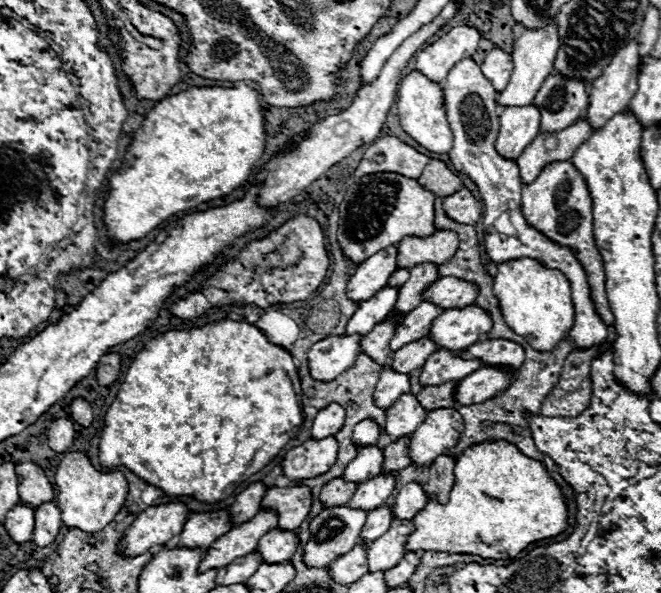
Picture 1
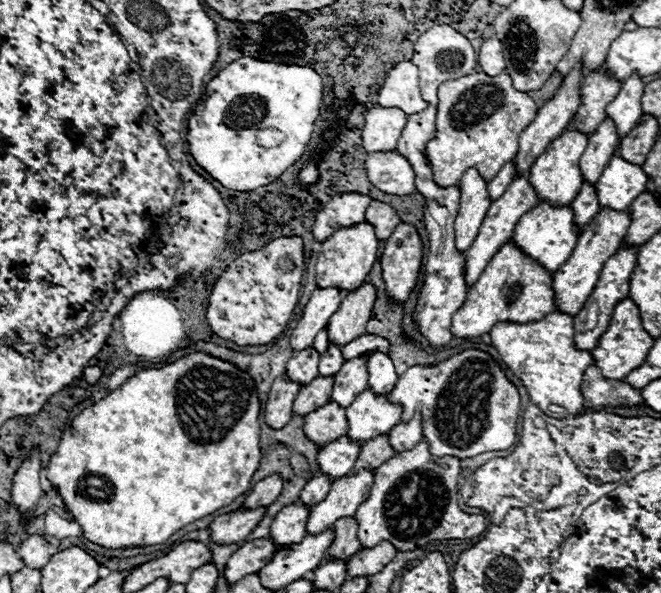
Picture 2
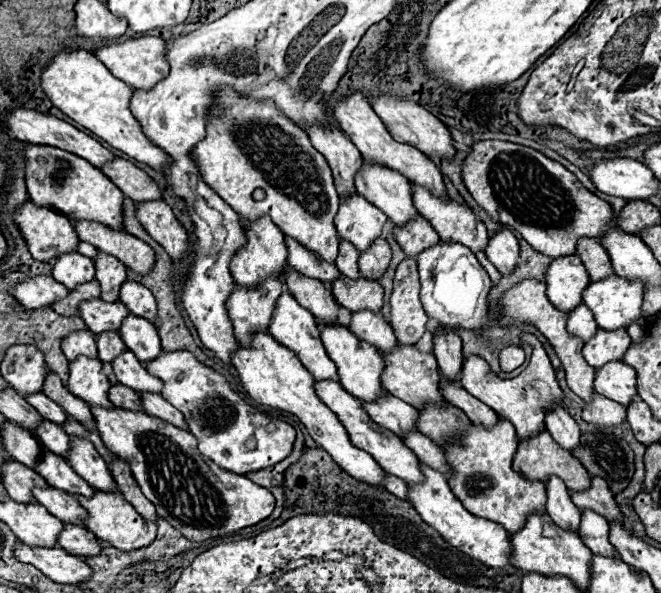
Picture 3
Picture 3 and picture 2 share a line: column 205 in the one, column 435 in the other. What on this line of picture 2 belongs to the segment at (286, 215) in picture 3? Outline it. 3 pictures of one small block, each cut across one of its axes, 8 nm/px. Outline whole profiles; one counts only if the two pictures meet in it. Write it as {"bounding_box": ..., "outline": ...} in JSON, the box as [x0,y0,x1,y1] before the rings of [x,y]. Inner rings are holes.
{"bounding_box":[426,72,536,186],"outline":[[[478,72],[444,82],[438,88],[438,134],[426,146],[434,180],[440,186],[454,186],[472,166],[478,168],[486,182],[492,180],[496,172],[516,156],[518,138],[536,118],[536,112],[536,102],[526,92],[514,90],[508,74],[486,76],[484,72]]]}

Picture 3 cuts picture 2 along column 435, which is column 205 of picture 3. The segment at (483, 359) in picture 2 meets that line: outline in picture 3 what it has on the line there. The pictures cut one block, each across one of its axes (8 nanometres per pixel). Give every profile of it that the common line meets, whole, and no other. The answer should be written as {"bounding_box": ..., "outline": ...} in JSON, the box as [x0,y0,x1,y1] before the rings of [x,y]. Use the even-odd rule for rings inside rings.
{"bounding_box":[144,352,296,474],"outline":[[[168,352],[144,366],[152,376],[164,382],[162,396],[184,414],[190,434],[198,438],[200,452],[220,468],[248,474],[270,468],[292,454],[296,430],[290,424],[272,420],[252,408],[230,388],[222,374],[198,362],[192,352]]]}

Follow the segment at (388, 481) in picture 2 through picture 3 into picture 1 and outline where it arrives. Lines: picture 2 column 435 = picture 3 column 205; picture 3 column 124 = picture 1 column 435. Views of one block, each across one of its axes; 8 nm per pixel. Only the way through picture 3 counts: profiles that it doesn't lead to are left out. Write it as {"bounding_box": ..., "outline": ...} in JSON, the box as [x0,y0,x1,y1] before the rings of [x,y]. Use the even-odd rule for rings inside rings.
{"bounding_box":[410,408,464,464],"outline":[[[438,408],[428,412],[424,422],[410,438],[412,464],[432,464],[438,456],[450,454],[464,432],[462,416],[452,408]]]}

